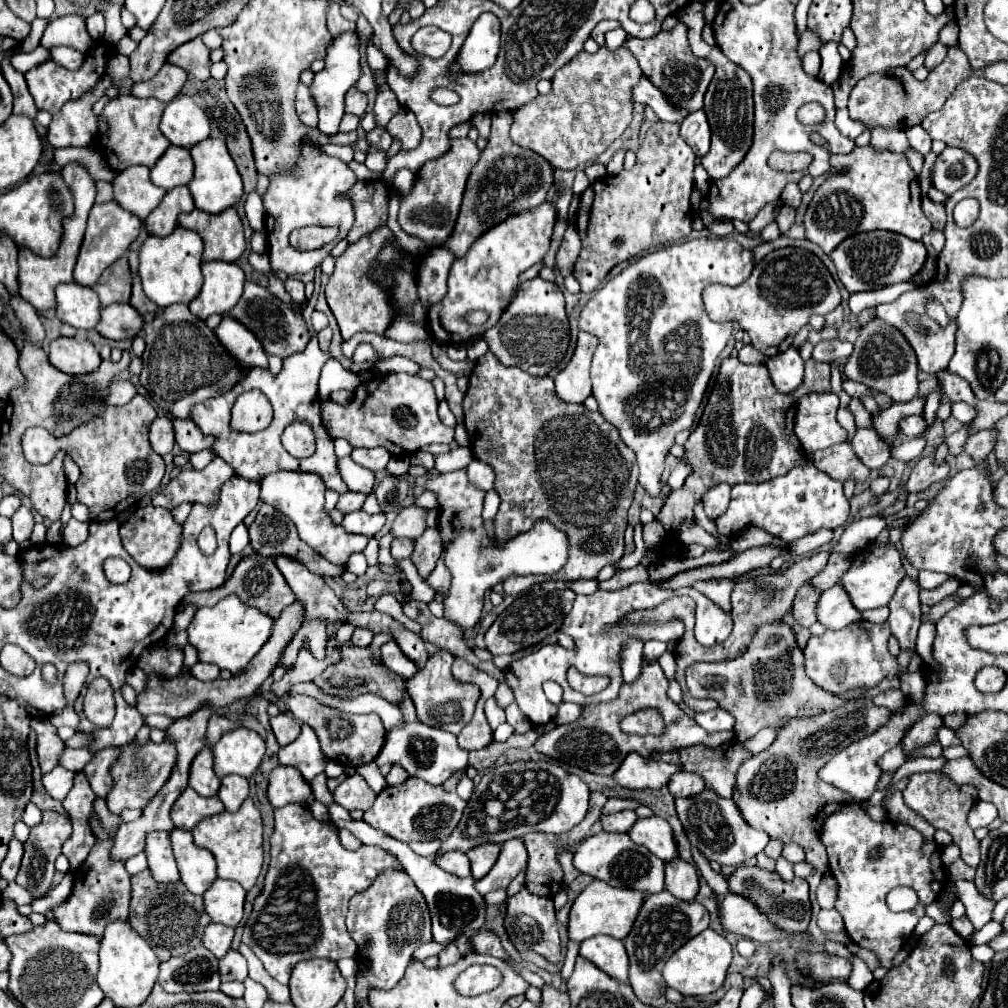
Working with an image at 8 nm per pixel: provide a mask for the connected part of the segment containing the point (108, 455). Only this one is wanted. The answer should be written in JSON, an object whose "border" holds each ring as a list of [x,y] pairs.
{"border":[[[137,394],[129,404],[107,406],[105,416],[89,420],[61,438],[43,427],[29,428],[23,434],[23,454],[31,464],[38,464],[50,462],[59,450],[65,450],[81,468],[81,478],[75,484],[77,500],[89,508],[91,520],[111,520],[161,484],[165,462],[149,444],[149,426],[155,418],[157,410]]]}

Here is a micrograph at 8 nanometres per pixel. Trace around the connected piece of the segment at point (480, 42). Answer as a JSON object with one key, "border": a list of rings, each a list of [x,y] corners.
{"border":[[[481,14],[465,44],[459,50],[457,62],[453,62],[453,74],[465,72],[483,72],[493,66],[499,52],[499,38],[501,38],[501,22],[495,14]]]}

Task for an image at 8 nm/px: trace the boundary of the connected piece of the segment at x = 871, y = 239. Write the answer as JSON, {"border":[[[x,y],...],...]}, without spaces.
{"border":[[[877,230],[877,232],[853,234],[845,238],[829,254],[829,258],[833,260],[837,268],[837,276],[843,282],[843,286],[849,292],[863,292],[863,290],[877,290],[877,288],[885,288],[885,286],[915,278],[927,260],[927,250],[917,240],[905,238],[901,234]]]}

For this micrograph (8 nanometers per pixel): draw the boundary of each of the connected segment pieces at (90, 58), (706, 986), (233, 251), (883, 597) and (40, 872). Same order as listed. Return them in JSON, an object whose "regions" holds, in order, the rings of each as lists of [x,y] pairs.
{"regions":[[[[95,44],[95,48],[85,56],[85,62],[83,66],[77,70],[77,72],[71,72],[71,70],[65,70],[63,66],[59,66],[57,62],[49,60],[49,62],[43,62],[39,64],[37,68],[29,70],[25,74],[25,80],[27,80],[27,86],[29,86],[29,92],[35,100],[35,106],[39,110],[45,110],[49,114],[57,114],[61,110],[61,106],[67,102],[67,100],[75,100],[79,98],[83,92],[91,90],[103,76],[105,76],[105,68],[107,68],[107,62],[109,58],[115,54],[115,46],[103,46],[103,44]]],[[[711,928],[703,930],[695,938],[691,938],[685,946],[681,946],[665,964],[663,978],[669,988],[679,990],[683,996],[705,996],[721,988],[727,968],[731,964],[731,944],[727,938]]],[[[227,208],[221,214],[207,214],[193,210],[179,216],[183,228],[195,230],[205,242],[203,260],[225,260],[235,262],[245,252],[243,222],[235,208]]],[[[889,544],[889,546],[869,546],[869,548],[859,552],[859,558],[853,558],[851,568],[841,578],[841,586],[845,586],[845,590],[851,596],[851,602],[855,604],[855,608],[863,612],[863,610],[887,606],[903,576],[905,576],[905,570],[903,570],[903,564],[901,564],[901,554],[895,550],[893,544]]],[[[45,810],[43,812],[43,822],[35,828],[31,828],[31,834],[29,834],[29,840],[25,842],[25,856],[23,856],[23,862],[21,862],[21,870],[17,874],[17,884],[21,884],[23,888],[27,888],[33,898],[41,898],[47,894],[47,890],[51,888],[51,880],[53,880],[53,874],[55,874],[55,860],[57,856],[61,854],[61,844],[69,838],[69,832],[71,832],[71,822],[67,816],[59,814],[59,812],[51,812],[51,810]]]]}

